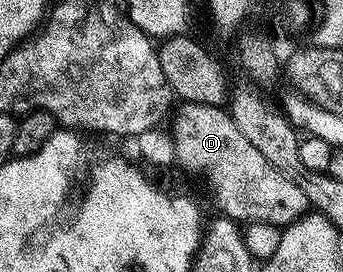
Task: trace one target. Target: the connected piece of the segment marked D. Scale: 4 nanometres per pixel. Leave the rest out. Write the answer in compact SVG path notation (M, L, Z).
M182 104L172 114L171 132L177 151L176 164L185 169L207 171L211 175L211 181L217 191L217 199L221 207L220 212L224 216L238 223L269 224L278 227L292 225L310 212L311 206L305 192L294 181L284 177L282 173L271 167L255 147L251 147L250 141L243 136L243 131L235 127L233 116L220 105L191 105Z

